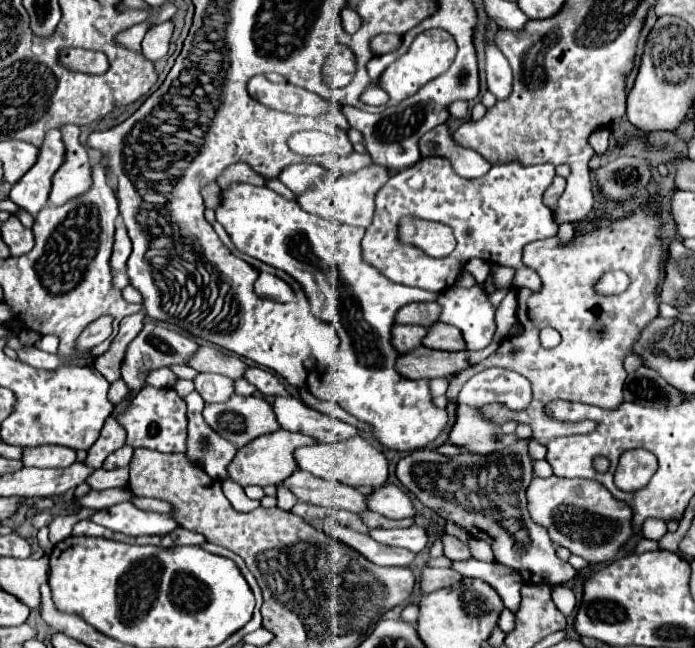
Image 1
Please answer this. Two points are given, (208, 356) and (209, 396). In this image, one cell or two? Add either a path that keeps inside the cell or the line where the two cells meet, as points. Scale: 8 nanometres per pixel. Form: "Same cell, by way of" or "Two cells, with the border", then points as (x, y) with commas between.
Two cells, with the border (199, 372), (218, 373), (219, 375), (225, 375), (225, 377), (229, 377), (229, 379), (234, 380)

